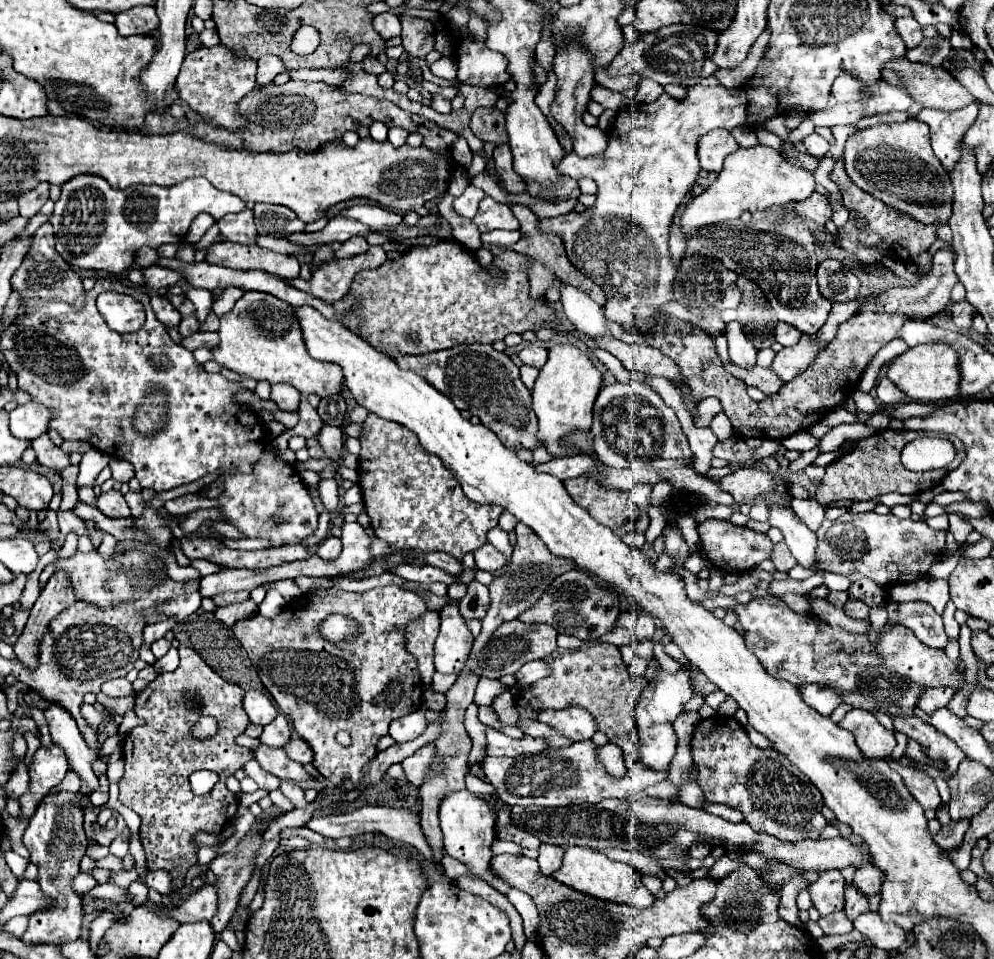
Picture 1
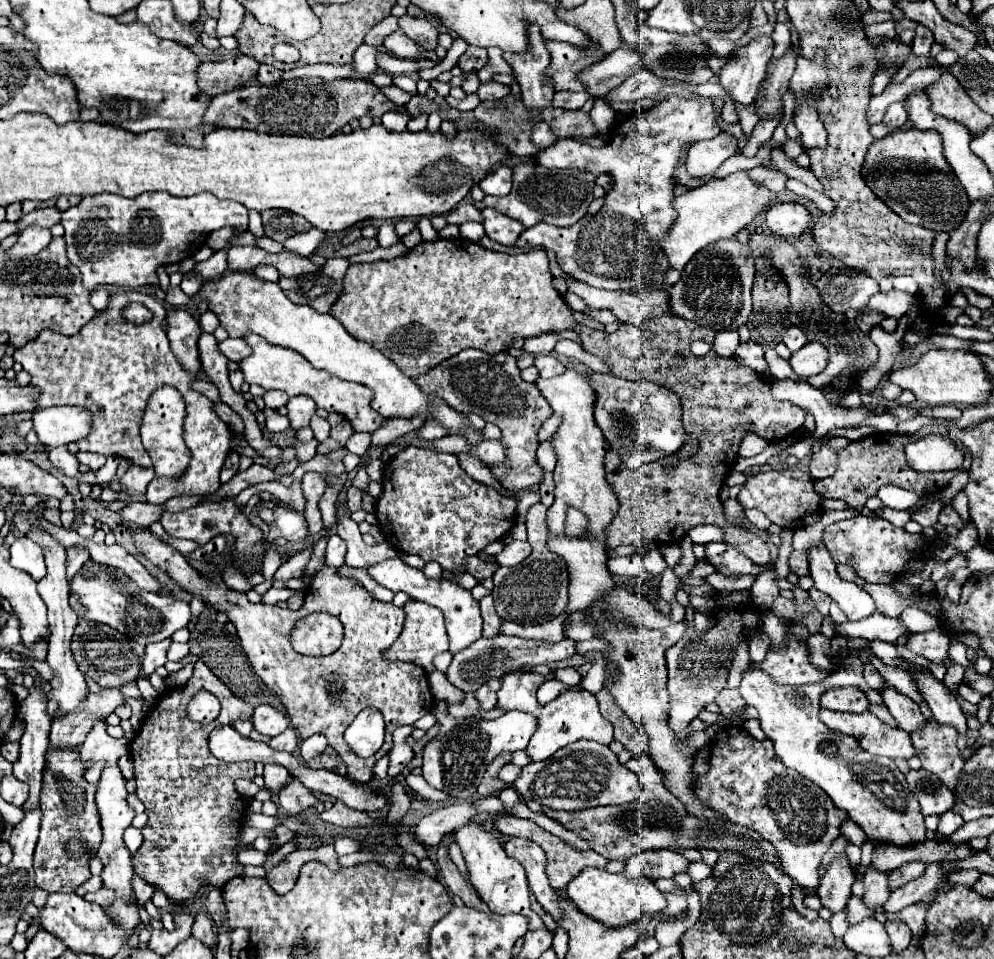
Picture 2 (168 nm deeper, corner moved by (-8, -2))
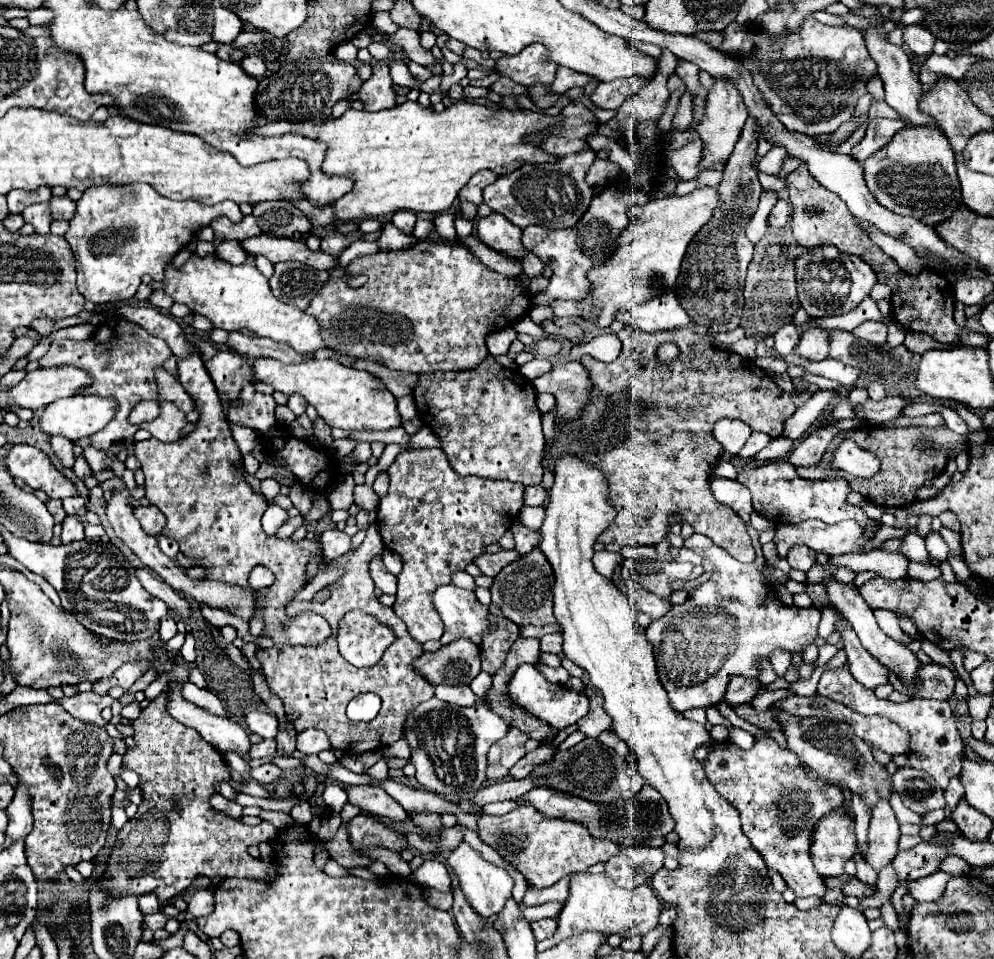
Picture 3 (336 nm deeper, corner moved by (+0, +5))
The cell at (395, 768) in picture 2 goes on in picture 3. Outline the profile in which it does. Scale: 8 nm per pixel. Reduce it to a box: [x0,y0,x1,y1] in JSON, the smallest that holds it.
[367,754,393,780]

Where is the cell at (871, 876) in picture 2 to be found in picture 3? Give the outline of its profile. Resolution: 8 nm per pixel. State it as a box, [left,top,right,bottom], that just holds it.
[865,804,901,872]

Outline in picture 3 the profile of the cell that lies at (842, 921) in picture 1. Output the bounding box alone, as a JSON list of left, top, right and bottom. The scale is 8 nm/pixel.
[859,864,899,912]

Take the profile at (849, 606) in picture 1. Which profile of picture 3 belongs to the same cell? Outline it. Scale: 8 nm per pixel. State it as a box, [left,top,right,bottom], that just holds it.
[821,576,923,690]

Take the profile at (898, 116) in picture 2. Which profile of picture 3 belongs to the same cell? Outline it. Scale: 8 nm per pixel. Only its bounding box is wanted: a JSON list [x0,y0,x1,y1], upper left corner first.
[851,118,905,162]

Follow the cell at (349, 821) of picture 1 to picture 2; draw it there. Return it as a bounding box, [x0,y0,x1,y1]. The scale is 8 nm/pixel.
[411,801,477,845]

